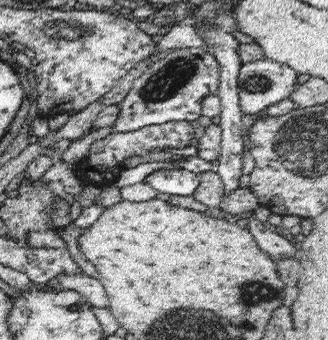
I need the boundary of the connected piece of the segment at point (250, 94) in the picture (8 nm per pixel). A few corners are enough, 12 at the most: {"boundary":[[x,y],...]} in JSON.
{"boundary":[[264,58],[240,66],[239,104],[258,114],[297,88],[297,71]]}

